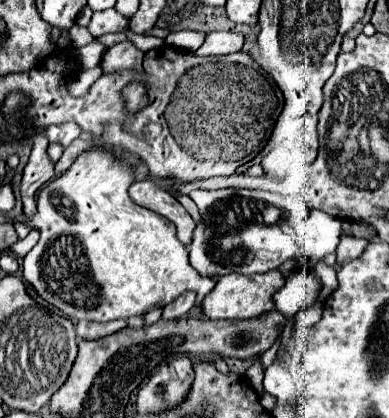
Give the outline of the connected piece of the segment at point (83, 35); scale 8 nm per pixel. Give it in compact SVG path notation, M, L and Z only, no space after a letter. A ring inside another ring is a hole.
M74 23L70 28L70 37L75 48L83 47L94 40L87 28L79 26Z

